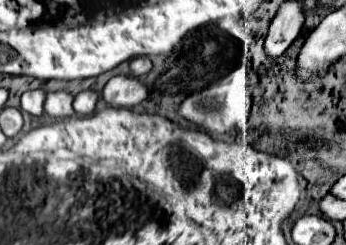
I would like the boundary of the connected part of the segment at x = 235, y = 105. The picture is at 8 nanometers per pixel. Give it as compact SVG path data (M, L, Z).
M241 66L237 70L233 70L231 74L223 76L221 80L217 80L215 84L207 86L201 92L191 94L189 98L185 98L179 106L179 116L191 126L191 128L201 128L209 134L223 134L229 130L241 130L247 132L249 130L249 114L251 114L251 106L253 106L253 96L249 92L249 80L247 80L247 68Z

